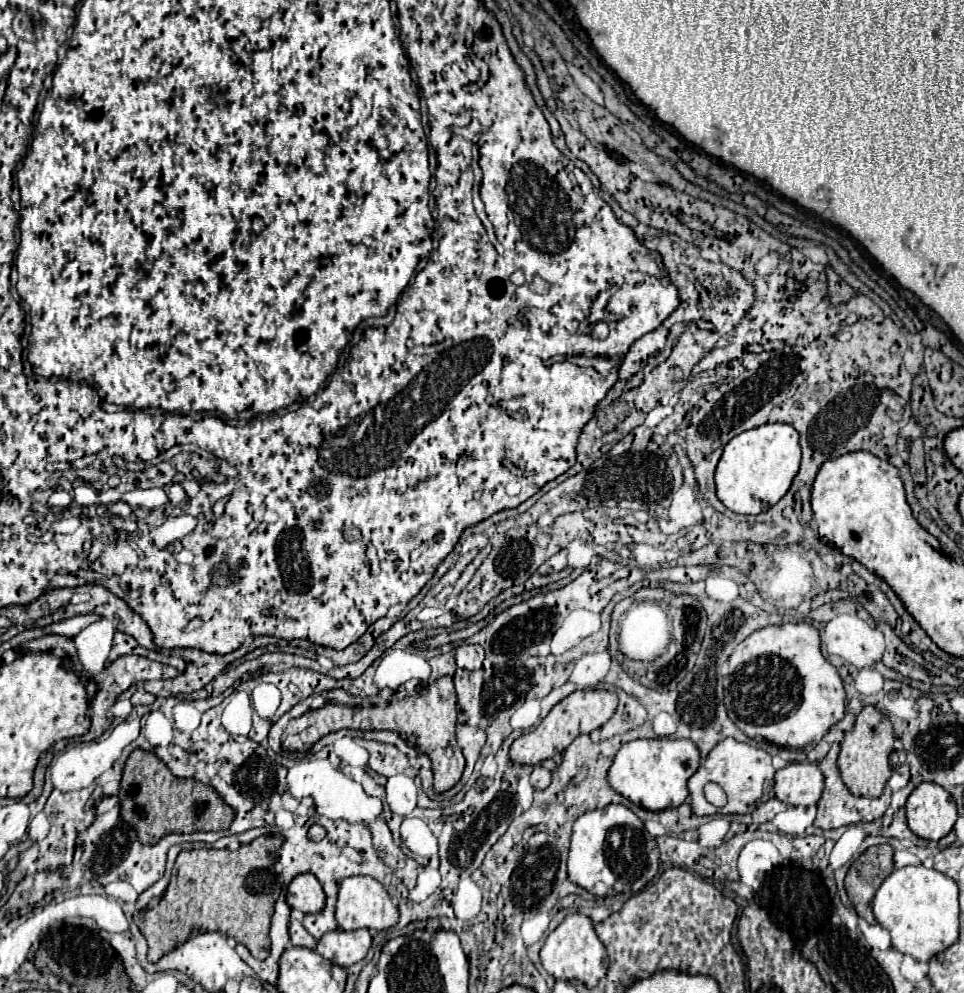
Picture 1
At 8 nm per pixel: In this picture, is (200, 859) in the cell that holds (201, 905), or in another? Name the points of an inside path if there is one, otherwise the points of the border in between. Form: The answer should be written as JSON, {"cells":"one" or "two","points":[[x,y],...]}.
{"cells":"one","points":[[199,882]]}

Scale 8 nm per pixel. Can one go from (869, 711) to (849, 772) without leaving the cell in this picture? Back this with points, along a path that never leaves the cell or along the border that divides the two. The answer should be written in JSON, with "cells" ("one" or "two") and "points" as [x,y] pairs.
{"cells":"one","points":[[862,725],[851,770]]}

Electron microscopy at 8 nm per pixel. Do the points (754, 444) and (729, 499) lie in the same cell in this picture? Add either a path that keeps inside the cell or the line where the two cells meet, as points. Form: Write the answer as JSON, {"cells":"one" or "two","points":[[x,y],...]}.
{"cells":"one","points":[[745,472]]}

